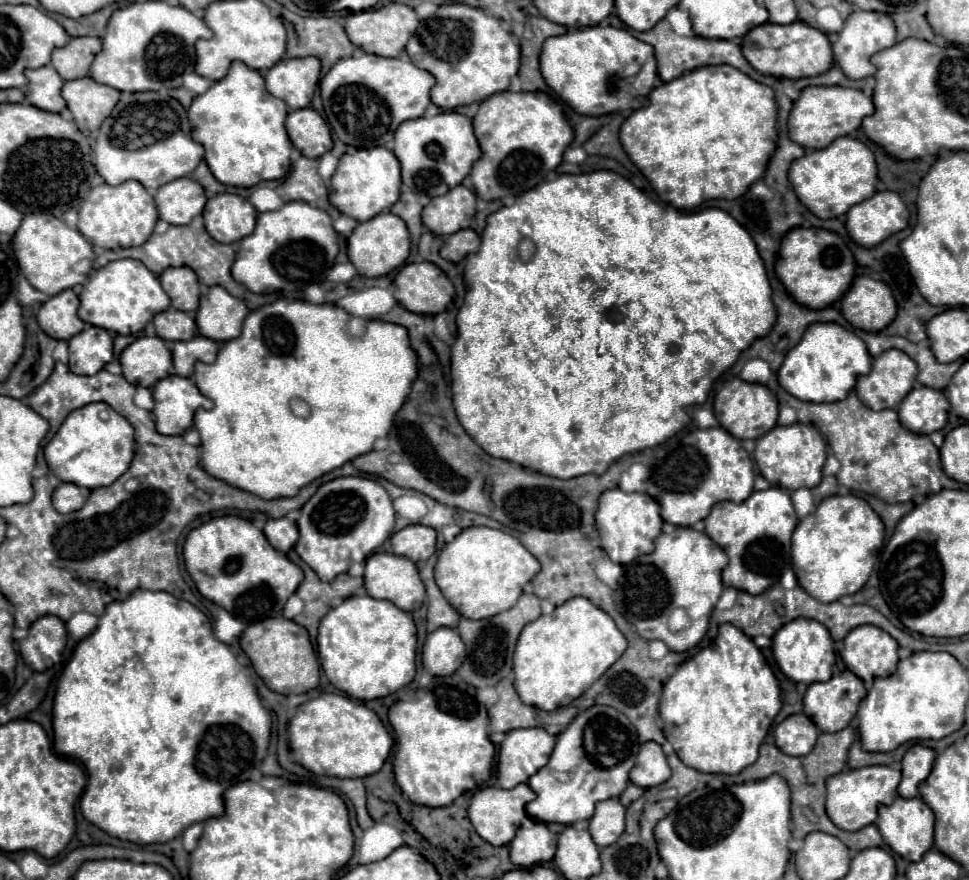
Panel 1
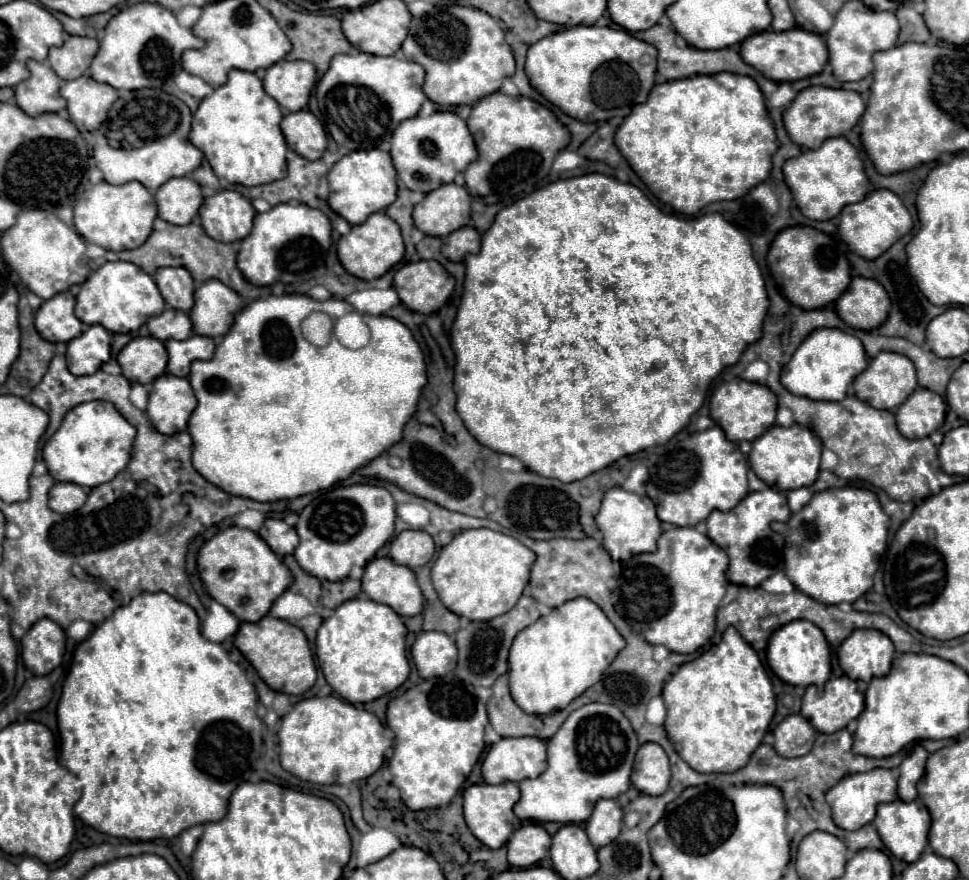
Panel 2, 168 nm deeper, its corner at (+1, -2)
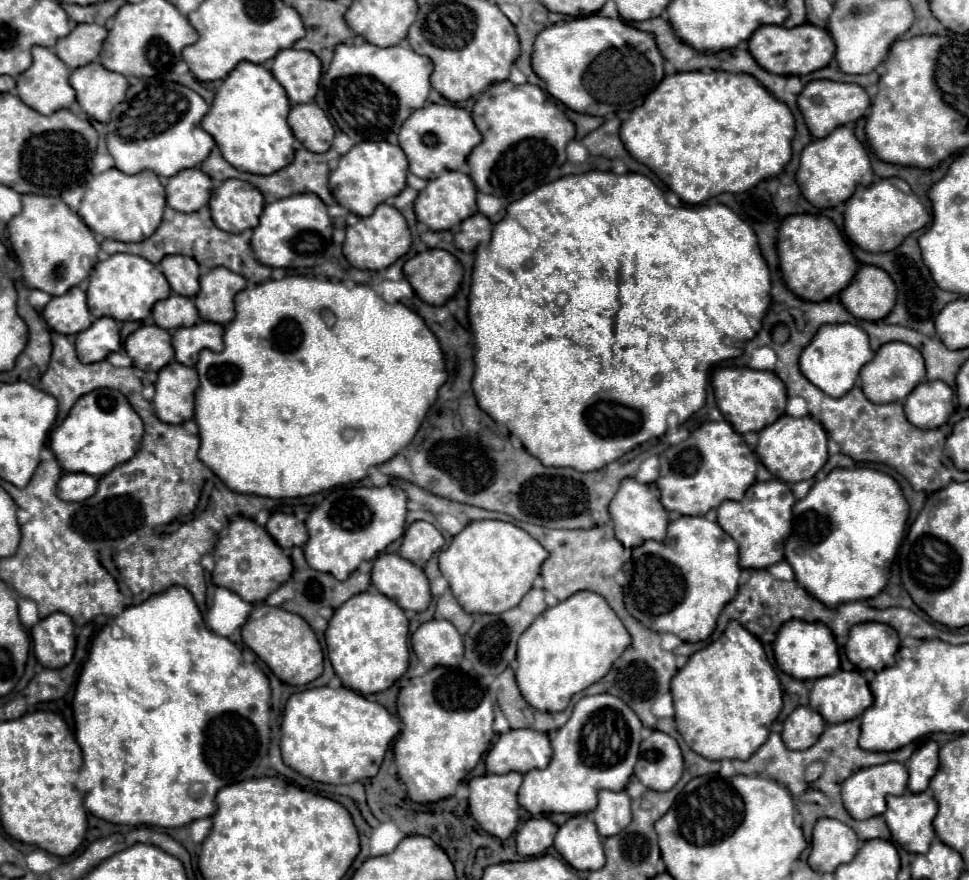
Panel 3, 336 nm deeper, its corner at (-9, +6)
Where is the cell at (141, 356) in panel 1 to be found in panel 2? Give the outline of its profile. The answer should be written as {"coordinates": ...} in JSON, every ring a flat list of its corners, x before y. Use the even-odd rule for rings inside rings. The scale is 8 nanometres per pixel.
{"coordinates":[[134,337,118,355,122,375,132,383,148,385,166,373,166,347,154,337]]}

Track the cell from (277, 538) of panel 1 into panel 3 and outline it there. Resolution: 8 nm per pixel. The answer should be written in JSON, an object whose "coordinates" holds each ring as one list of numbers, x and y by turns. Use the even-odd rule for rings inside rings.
{"coordinates":[[274,513,270,515,266,529,270,533,270,537,276,541,276,545,280,545,282,549,290,549,290,547,302,547,308,541,308,531,304,527,304,523,300,523,294,515,284,515,284,513]]}

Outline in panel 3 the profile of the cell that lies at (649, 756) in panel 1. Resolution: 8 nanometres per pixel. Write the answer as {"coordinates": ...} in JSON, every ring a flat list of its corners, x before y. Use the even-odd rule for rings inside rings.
{"coordinates":[[652,731,640,743,640,757,634,775,652,791,668,791,682,777,684,761,676,739,668,733]]}

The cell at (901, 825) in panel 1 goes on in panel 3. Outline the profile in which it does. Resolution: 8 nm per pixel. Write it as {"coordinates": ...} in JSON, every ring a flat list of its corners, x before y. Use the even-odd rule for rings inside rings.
{"coordinates":[[930,791,888,795,888,809,884,813,892,839,910,853,928,853,928,845,934,839,932,821,938,805]]}

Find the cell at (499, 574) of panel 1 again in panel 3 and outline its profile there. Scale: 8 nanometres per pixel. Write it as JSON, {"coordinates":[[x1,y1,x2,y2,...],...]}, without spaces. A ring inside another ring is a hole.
{"coordinates":[[472,521,440,551,438,565,466,613,504,613,516,607,540,575,548,551,524,529,506,521]]}

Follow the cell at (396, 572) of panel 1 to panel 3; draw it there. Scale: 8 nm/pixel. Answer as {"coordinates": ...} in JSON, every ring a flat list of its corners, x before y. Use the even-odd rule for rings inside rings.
{"coordinates":[[396,553,376,557,372,565,372,585,404,611,424,611,432,599,424,571]]}

